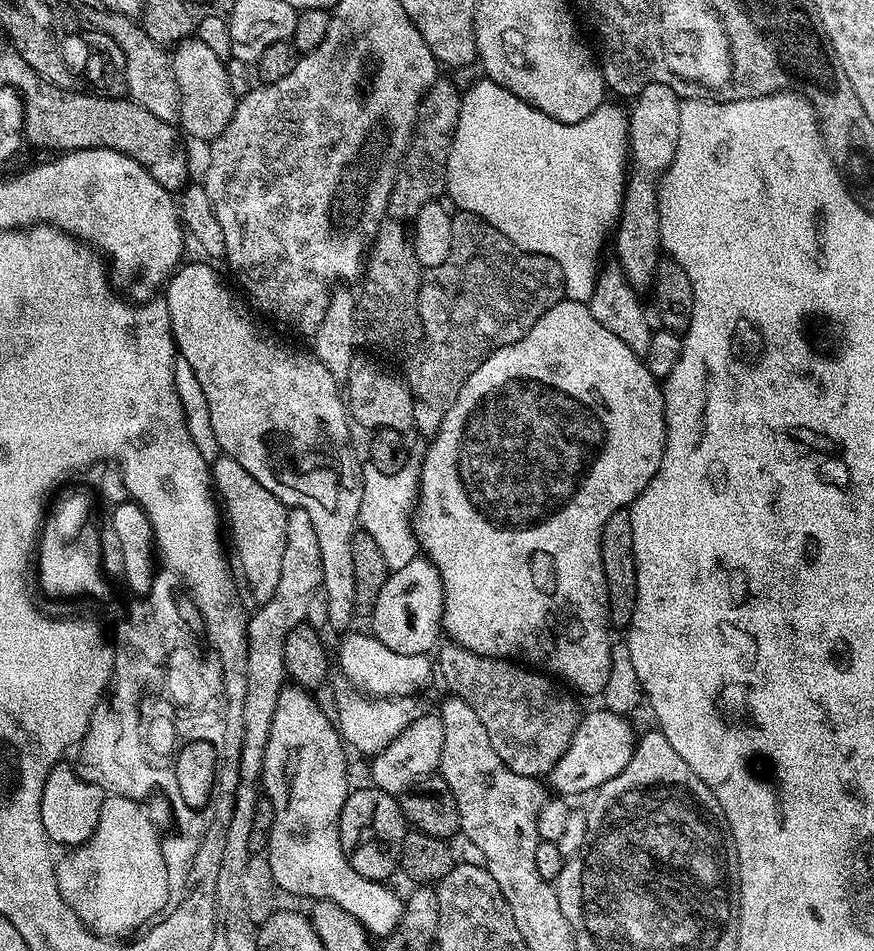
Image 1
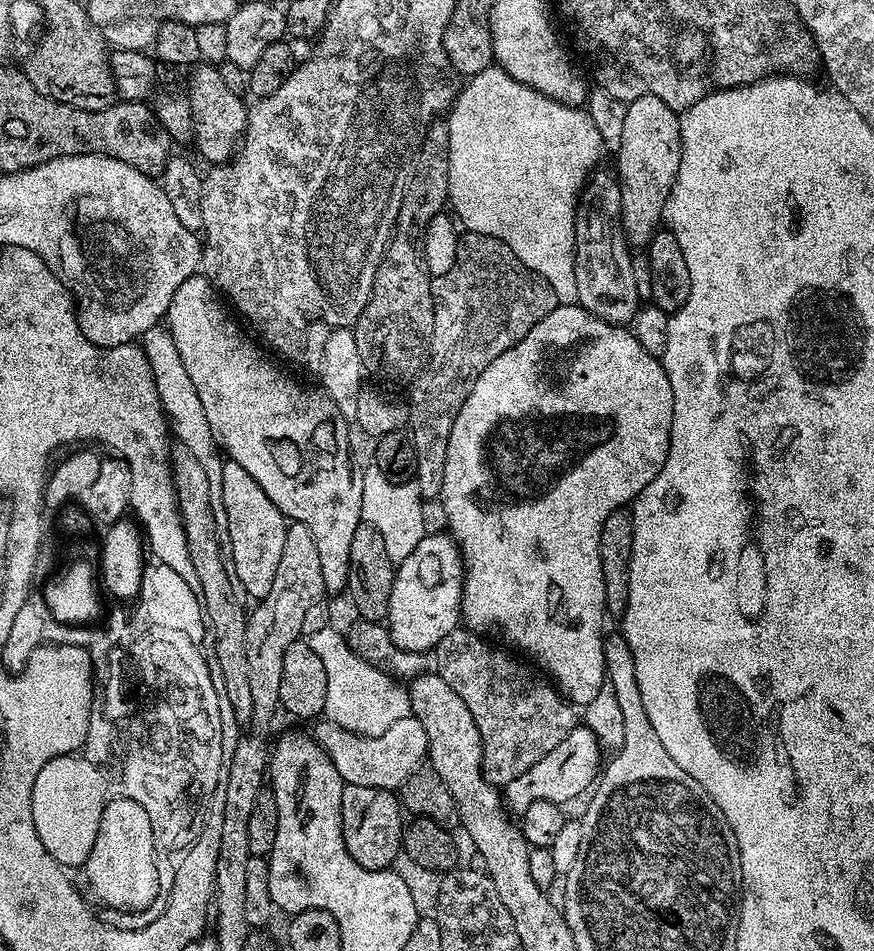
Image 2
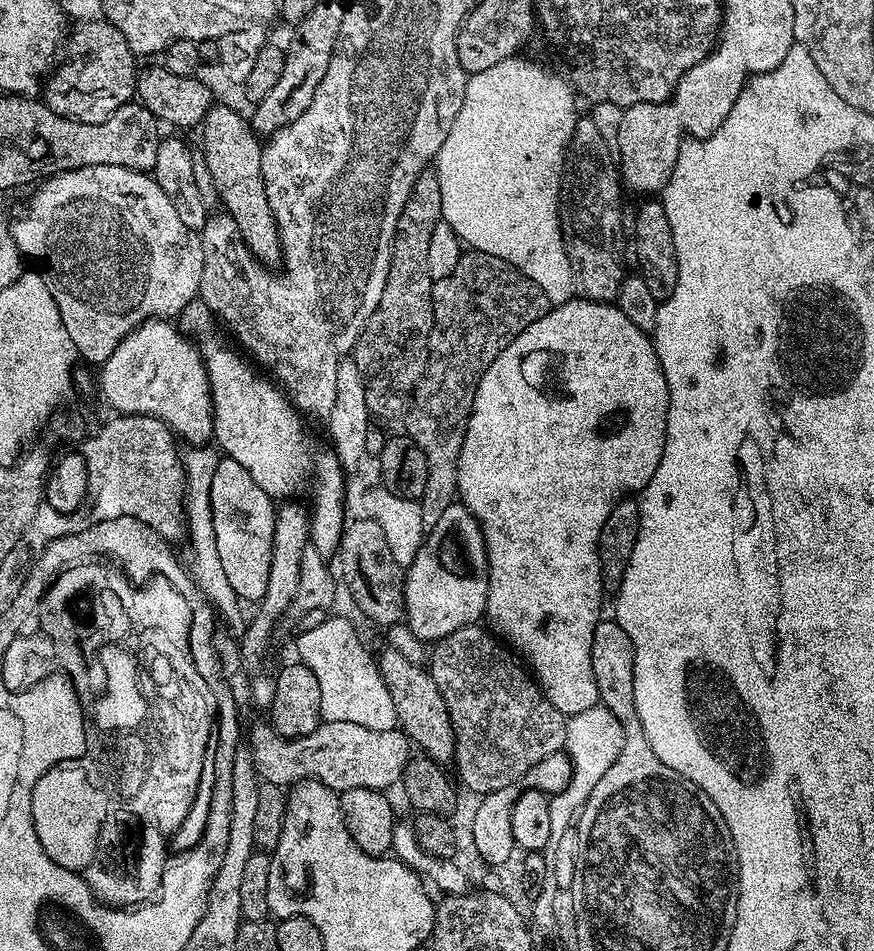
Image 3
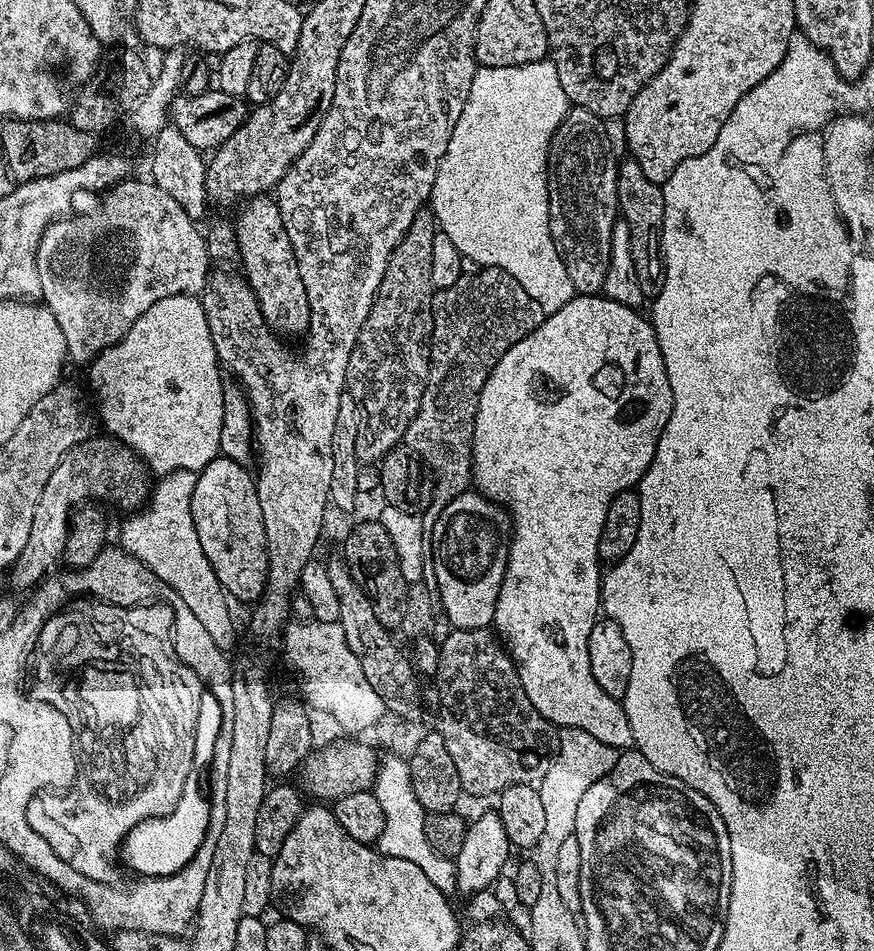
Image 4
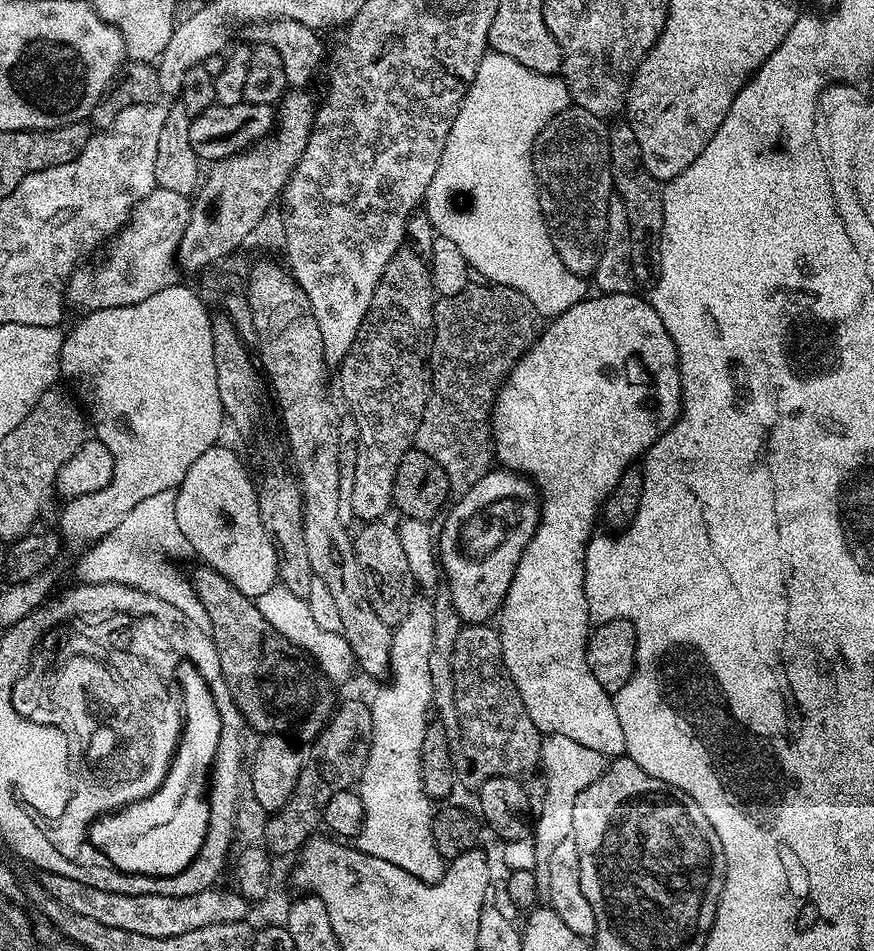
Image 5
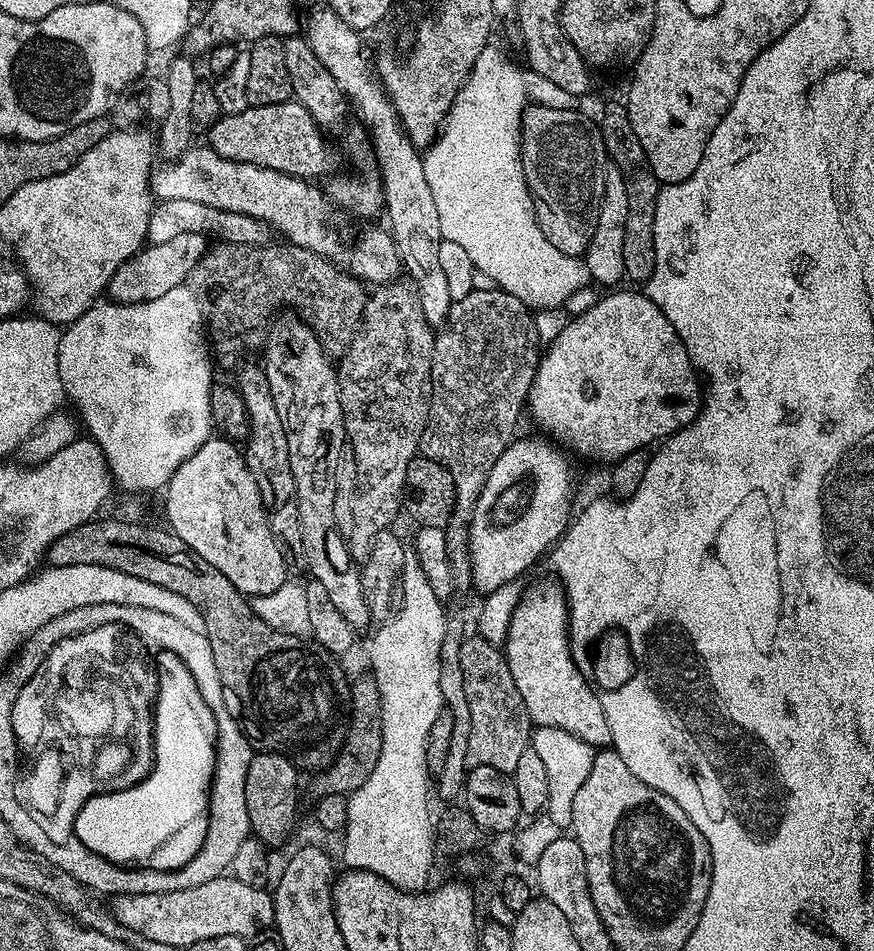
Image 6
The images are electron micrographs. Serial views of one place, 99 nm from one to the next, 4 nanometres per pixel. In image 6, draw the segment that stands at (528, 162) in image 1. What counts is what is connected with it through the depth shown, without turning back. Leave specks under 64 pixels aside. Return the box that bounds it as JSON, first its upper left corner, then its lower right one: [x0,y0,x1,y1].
[423,46,590,309]

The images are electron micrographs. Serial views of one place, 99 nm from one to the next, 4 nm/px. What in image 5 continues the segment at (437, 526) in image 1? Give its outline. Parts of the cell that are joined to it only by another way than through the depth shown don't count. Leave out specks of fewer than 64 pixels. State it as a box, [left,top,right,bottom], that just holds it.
[492,291,684,758]

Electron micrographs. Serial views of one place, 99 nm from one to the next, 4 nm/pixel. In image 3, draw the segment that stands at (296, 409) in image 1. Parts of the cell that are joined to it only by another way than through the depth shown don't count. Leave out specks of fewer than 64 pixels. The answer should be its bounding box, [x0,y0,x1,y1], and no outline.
[178,298,346,558]

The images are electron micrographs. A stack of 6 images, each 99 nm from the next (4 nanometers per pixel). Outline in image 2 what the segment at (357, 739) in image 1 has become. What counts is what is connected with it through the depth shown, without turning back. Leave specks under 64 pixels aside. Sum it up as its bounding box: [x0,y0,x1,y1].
[307,626,411,736]

